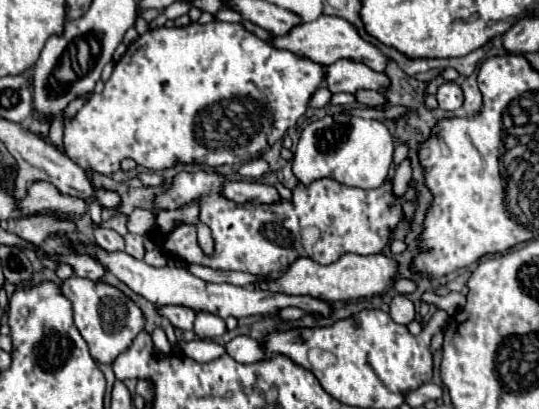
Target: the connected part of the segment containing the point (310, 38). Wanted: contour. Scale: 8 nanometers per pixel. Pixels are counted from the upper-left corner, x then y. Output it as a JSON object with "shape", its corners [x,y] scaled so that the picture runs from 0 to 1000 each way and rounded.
{"shape":[[[594,39],[583,54],[564,54],[557,64],[549,64],[549,73],[542,73],[542,83],[512,88],[505,98],[505,112],[531,117],[531,122],[557,132],[557,137],[568,137],[579,152],[590,152],[597,161],[612,161],[635,142],[675,152],[679,161],[686,161],[698,176],[716,176],[716,161],[720,161],[720,142],[690,103],[675,98],[657,59],[649,59],[646,49],[627,44],[627,39]]]}

